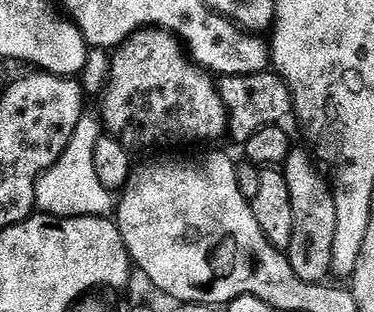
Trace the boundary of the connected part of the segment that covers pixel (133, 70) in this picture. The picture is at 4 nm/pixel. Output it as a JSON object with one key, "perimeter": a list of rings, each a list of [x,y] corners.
{"perimeter":[[[159,27],[136,31],[121,43],[112,59],[108,88],[100,103],[100,115],[109,136],[120,140],[129,151],[172,151],[175,147],[200,147],[220,139],[230,127],[228,108],[220,95],[217,80],[190,58],[185,44],[172,32]]]}

